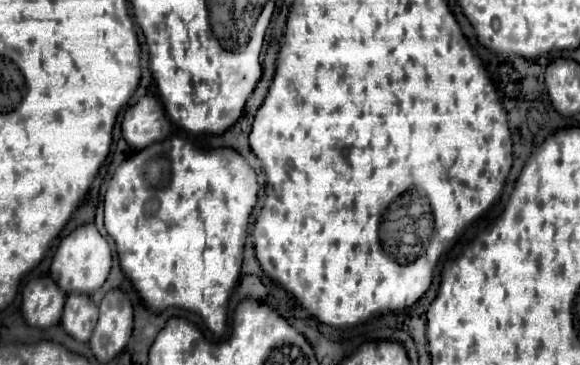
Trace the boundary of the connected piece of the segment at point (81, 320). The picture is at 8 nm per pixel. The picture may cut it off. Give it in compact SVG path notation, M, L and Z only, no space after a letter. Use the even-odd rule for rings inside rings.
M69 295L63 309L61 325L67 335L71 335L77 341L87 343L91 339L91 333L97 325L99 309L91 303L85 295Z

